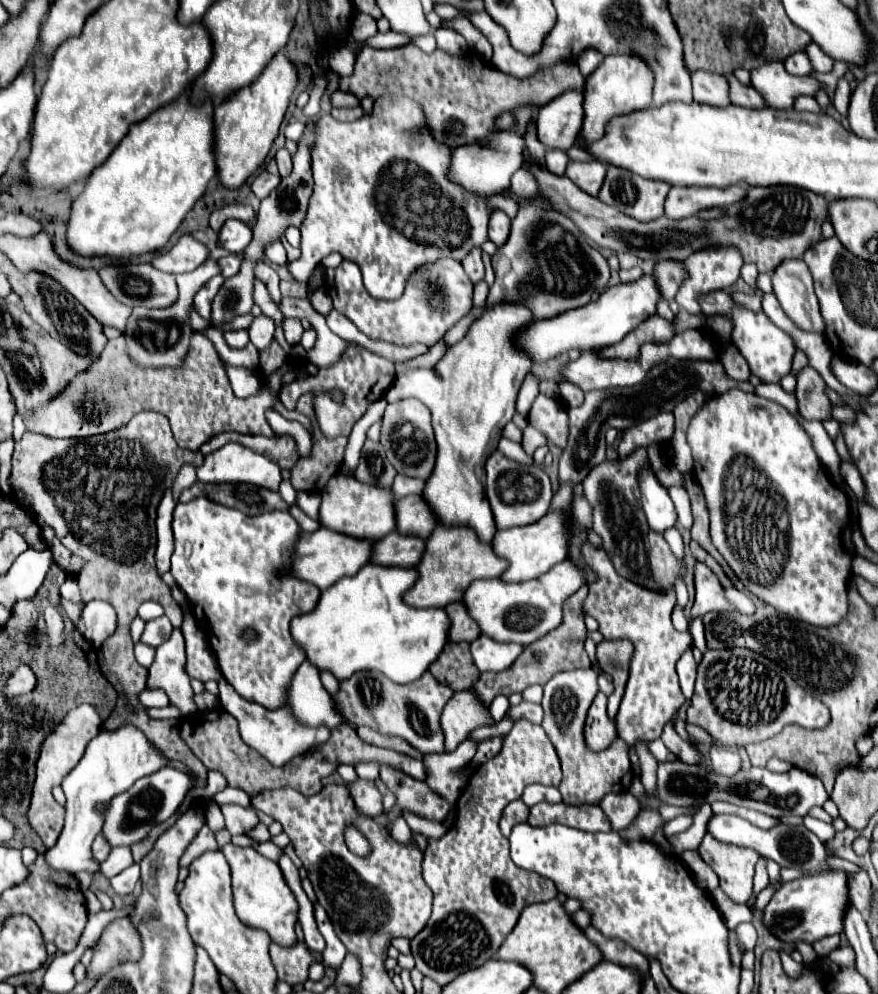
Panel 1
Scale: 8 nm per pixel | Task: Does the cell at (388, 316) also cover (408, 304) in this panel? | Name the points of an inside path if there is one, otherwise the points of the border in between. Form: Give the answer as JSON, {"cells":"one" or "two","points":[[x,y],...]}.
{"cells":"one","points":[[389,312]]}

